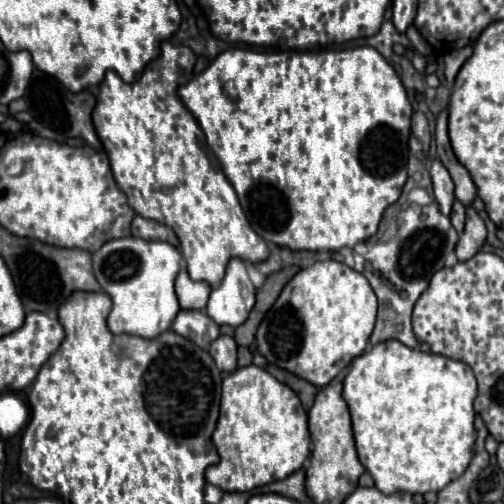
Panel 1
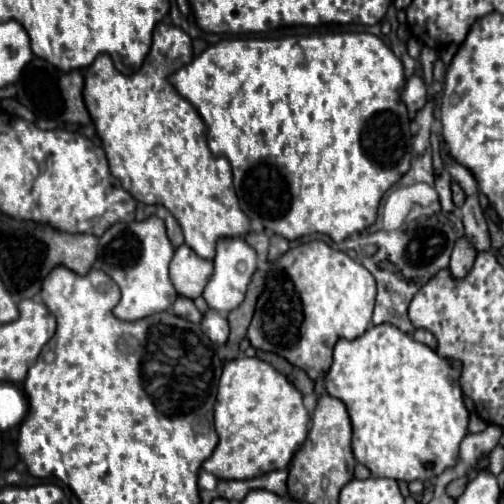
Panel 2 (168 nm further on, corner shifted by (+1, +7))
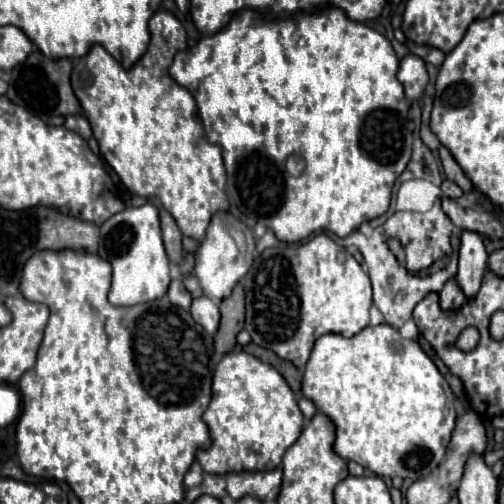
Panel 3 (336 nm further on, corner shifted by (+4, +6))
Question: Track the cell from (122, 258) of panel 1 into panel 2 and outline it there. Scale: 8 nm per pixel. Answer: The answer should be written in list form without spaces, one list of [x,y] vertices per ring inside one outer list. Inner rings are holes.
[[[149,216],[141,222],[117,222],[107,228],[99,238],[99,256],[95,266],[105,270],[119,286],[121,300],[113,308],[113,314],[121,320],[141,320],[155,312],[171,308],[177,292],[169,280],[169,262],[173,258],[173,246],[167,238],[165,224],[157,216]]]

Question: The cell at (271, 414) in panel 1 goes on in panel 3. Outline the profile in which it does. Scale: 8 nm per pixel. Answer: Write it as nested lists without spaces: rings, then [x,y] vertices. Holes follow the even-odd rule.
[[[246,351],[222,357],[212,381],[212,401],[204,413],[212,445],[196,453],[206,473],[272,471],[282,463],[286,449],[300,437],[304,415],[284,377]]]

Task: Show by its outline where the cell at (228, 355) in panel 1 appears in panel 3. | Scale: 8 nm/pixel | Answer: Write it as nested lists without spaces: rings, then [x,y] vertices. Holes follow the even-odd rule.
[[[198,297],[192,301],[192,309],[190,309],[192,317],[196,323],[200,323],[210,335],[214,335],[218,331],[220,325],[220,311],[218,311],[218,303],[210,301],[208,297]]]

